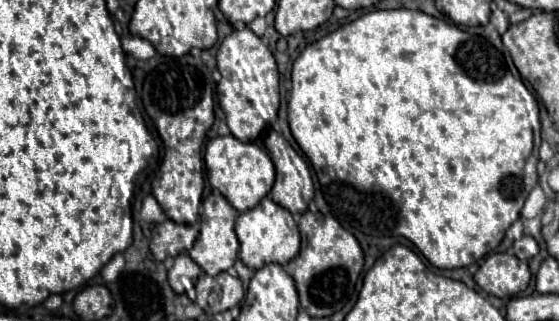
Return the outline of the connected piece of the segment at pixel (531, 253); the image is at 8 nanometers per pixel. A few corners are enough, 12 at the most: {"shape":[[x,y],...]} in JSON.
{"shape":[[523,235],[511,249],[521,261],[539,253],[533,237]]}

